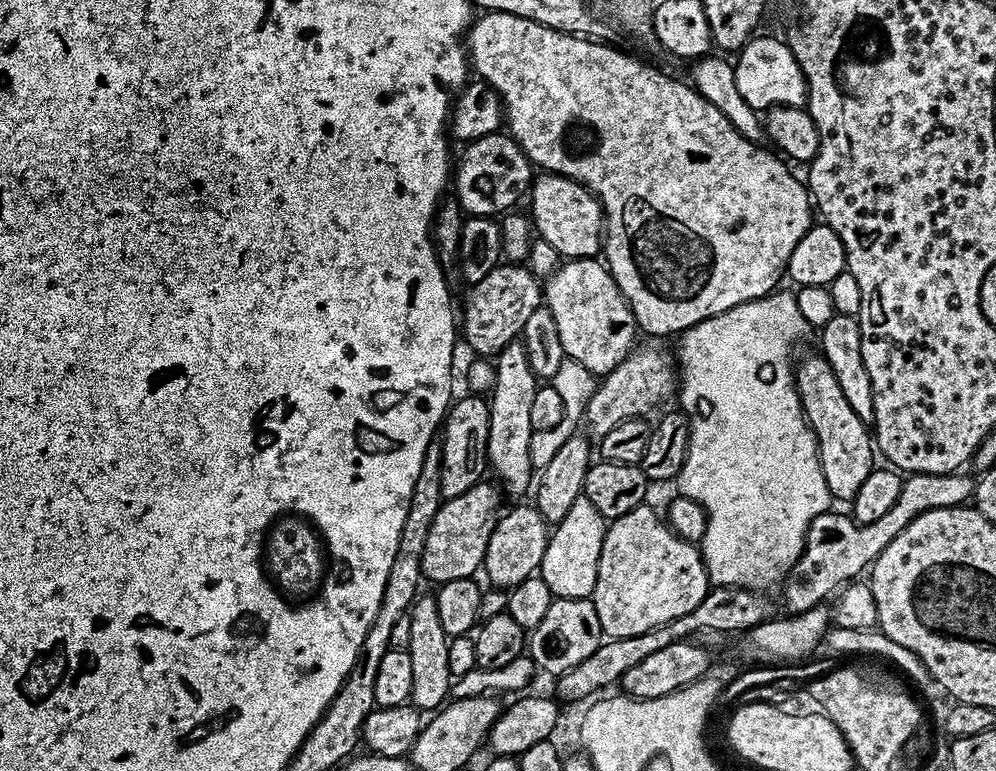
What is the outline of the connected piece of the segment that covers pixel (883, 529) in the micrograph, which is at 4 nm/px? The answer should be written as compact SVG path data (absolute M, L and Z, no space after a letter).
M964 472L946 475L922 475L911 473L900 485L898 502L878 518L878 522L857 524L851 515L835 510L818 514L814 522L810 522L808 533L804 535L804 549L796 563L788 569L788 575L782 581L784 588L784 604L789 613L805 612L823 605L824 599L833 592L839 593L849 582L855 581L861 574L867 573L873 562L910 526L918 513L930 508L959 507L967 503L975 493L975 479Z

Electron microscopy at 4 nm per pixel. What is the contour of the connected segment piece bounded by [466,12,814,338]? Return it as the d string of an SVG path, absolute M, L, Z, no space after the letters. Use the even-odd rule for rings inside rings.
M505 12L477 15L466 33L466 52L470 57L471 71L500 97L507 135L515 140L537 169L577 180L600 201L604 210L602 260L608 265L608 273L614 278L618 290L626 298L636 319L637 329L641 333L649 332L652 338L675 337L706 318L714 318L742 302L757 300L773 291L779 285L776 283L780 276L782 280L794 246L798 246L802 234L806 234L814 223L814 204L801 177L799 180L775 151L767 147L760 148L764 146L757 141L742 138L730 118L726 118L718 106L706 102L706 98L702 98L691 83L671 80L666 73L612 47L616 46L582 36L565 36L558 30L550 30L538 22Z

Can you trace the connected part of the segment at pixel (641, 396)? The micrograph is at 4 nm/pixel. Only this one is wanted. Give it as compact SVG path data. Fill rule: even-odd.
M652 342L649 348L633 347L628 357L618 362L618 366L614 366L614 370L607 372L597 383L582 417L583 423L588 423L586 432L593 441L599 442L606 438L606 434L610 434L618 422L647 417L647 412L655 404L677 395L678 365L673 353L669 349L667 352L660 344L663 343Z

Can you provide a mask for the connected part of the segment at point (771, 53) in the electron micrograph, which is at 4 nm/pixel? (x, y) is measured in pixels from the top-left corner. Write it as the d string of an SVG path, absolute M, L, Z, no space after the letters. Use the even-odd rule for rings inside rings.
M760 36L748 41L734 56L734 82L738 82L738 94L751 108L763 110L774 106L802 108L808 102L808 83L794 58L792 49L783 39Z

